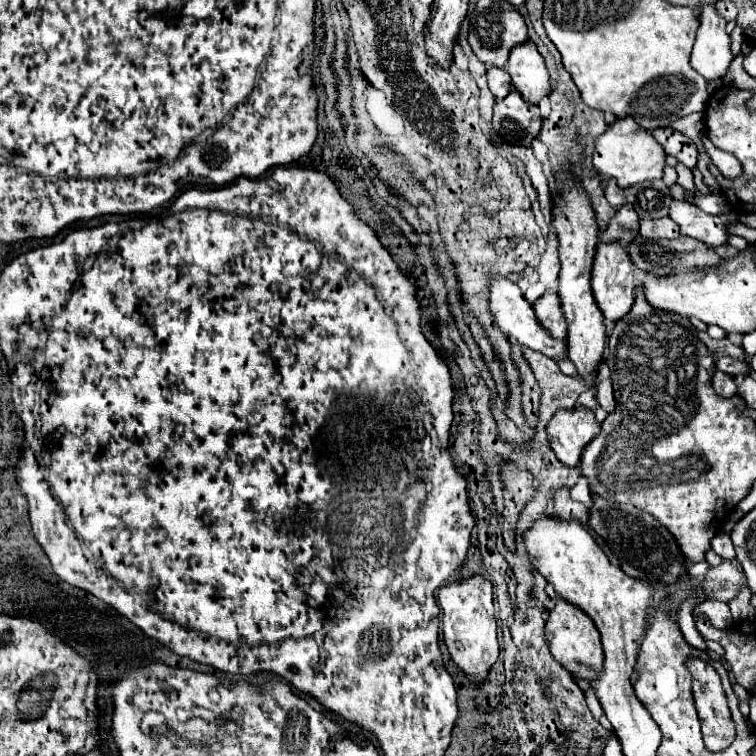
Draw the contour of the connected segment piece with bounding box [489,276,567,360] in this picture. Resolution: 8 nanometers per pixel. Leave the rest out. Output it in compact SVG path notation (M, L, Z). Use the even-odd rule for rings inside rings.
M493 276L491 278L491 290L489 290L489 296L491 296L491 312L495 316L495 322L499 324L499 328L513 340L519 340L519 344L531 348L531 350L537 350L553 360L565 360L567 358L567 340L557 340L553 338L537 320L537 314L533 310L533 306L523 298L521 290L507 278L499 278L499 276Z

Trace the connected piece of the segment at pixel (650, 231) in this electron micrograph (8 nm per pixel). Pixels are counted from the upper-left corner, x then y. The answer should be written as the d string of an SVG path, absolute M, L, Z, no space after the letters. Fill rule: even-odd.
M667 216L659 220L641 220L641 236L645 238L677 238L679 226Z

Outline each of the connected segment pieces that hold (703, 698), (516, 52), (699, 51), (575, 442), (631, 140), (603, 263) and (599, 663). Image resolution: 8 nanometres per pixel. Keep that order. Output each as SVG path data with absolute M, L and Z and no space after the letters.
M695 660L691 666L692 691L695 706L701 720L701 731L705 746L711 752L725 750L735 738L735 724L729 714L727 700L723 696L721 678L715 668L707 662Z
M531 40L517 44L511 50L505 70L511 74L515 90L519 90L531 104L539 104L539 100L551 92L549 72Z
M699 4L701 26L691 54L691 66L699 70L705 80L723 78L733 60L729 50L729 34L725 32L725 18L715 10L715 4Z
M573 408L557 412L549 424L549 444L565 466L579 466L585 446L601 432L593 410Z
M627 116L627 118L619 118L613 126L609 126L607 132L595 142L593 166L597 172L613 176L621 188L629 188L633 184L663 176L665 150L651 136L651 132L639 128L639 124L631 116Z
M599 244L597 254L595 254L595 264L593 264L593 294L595 300L607 320L619 320L623 318L633 304L633 292L635 292L635 266L627 254L627 250L621 244Z
M563 598L555 600L555 606L549 612L545 624L545 640L549 644L551 656L571 674L583 680L593 682L595 678L603 676L603 648L599 640L599 632L593 626L593 620L579 612L573 604L567 604Z

